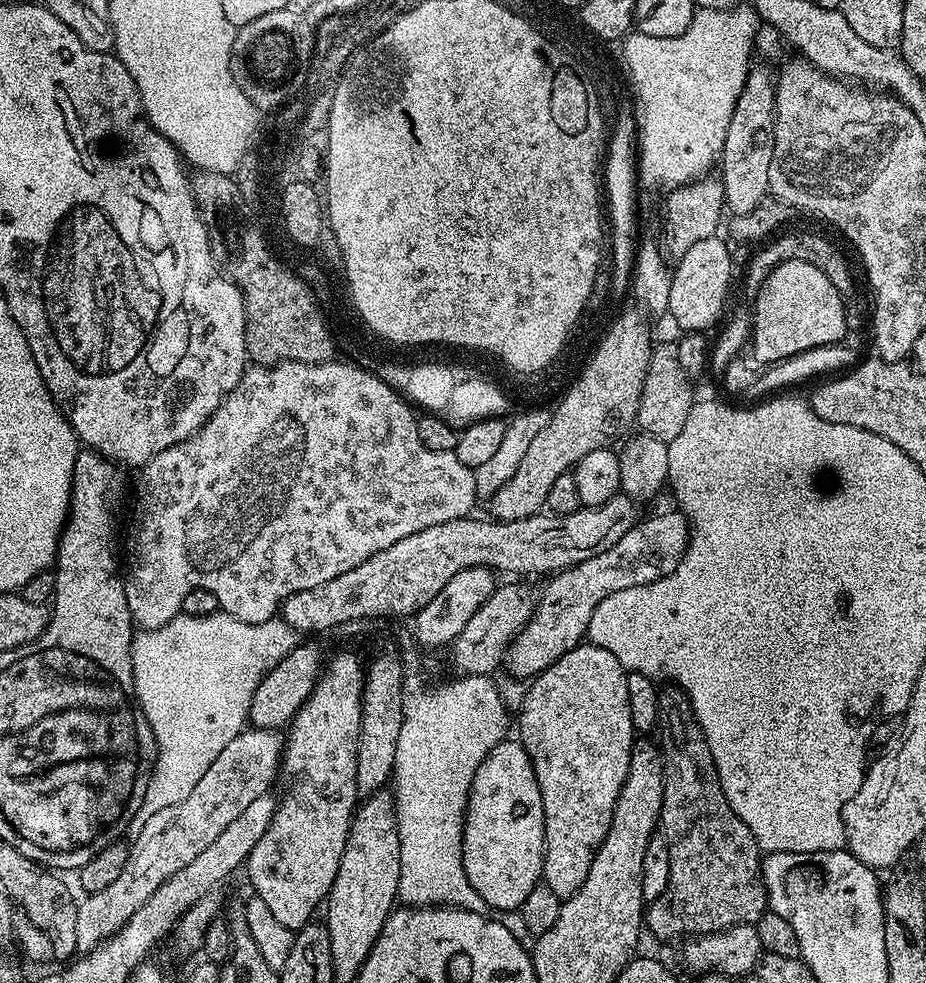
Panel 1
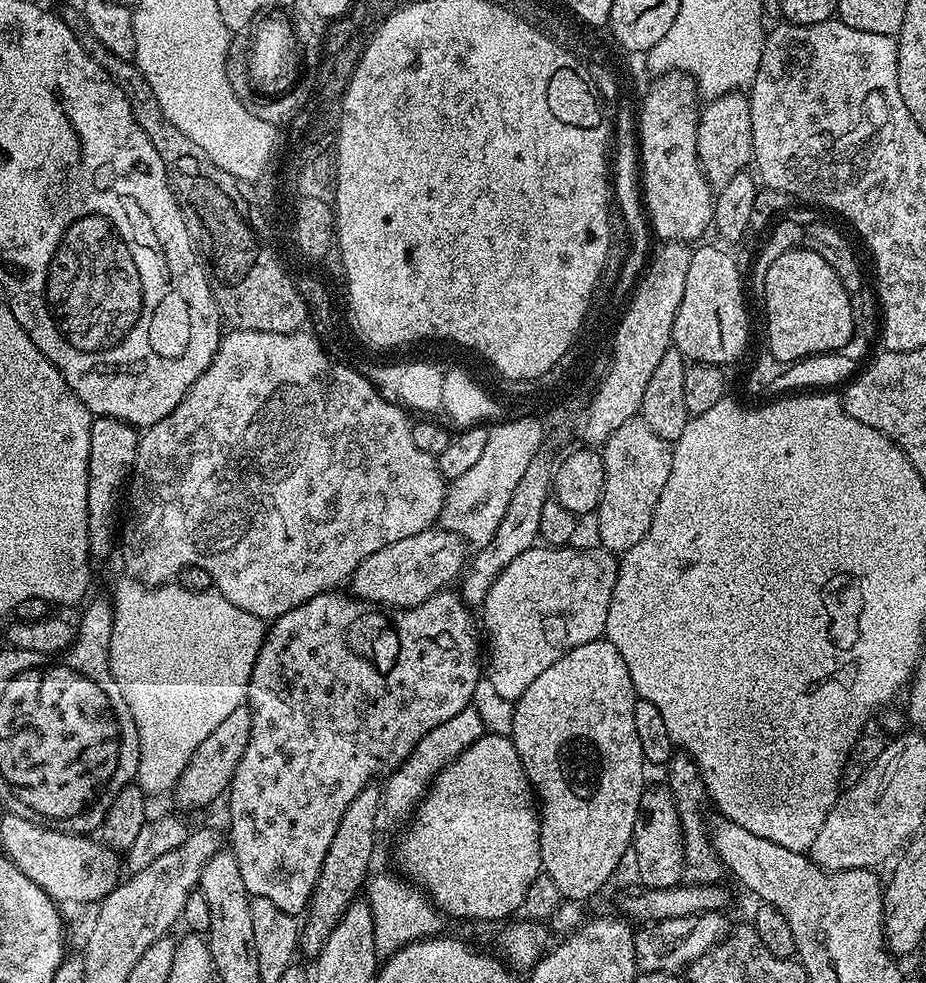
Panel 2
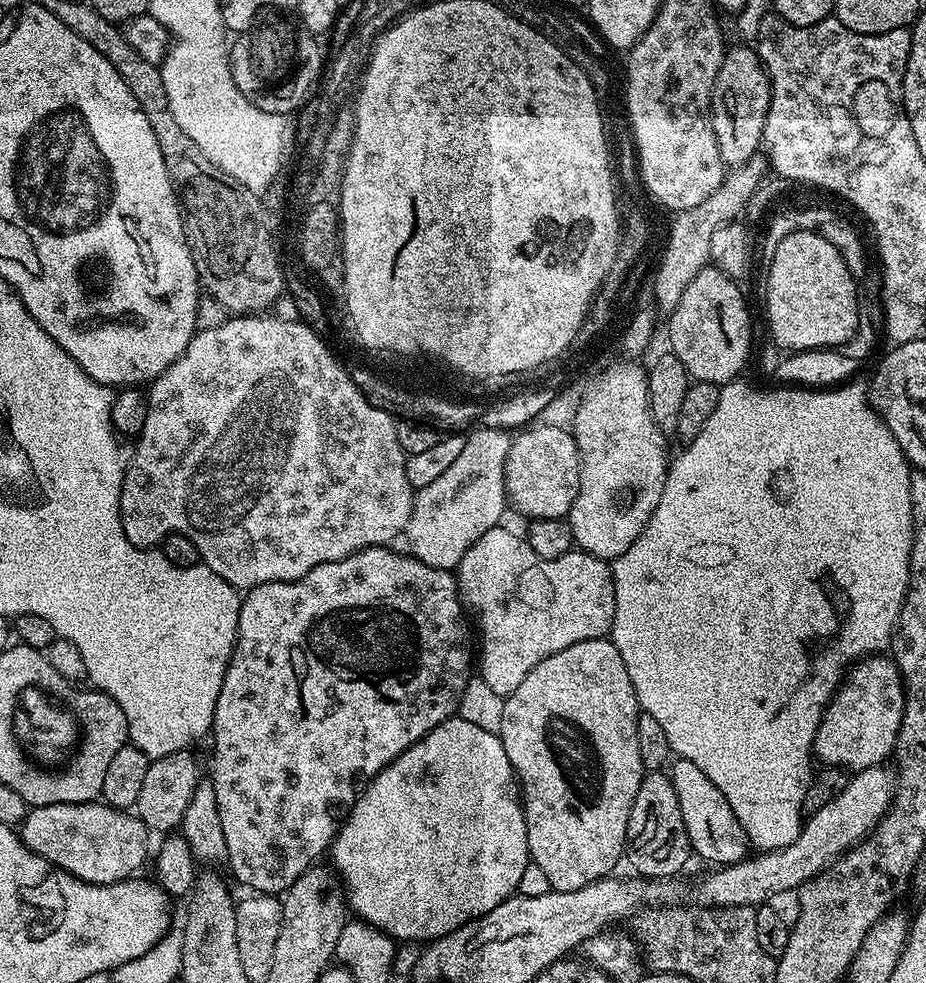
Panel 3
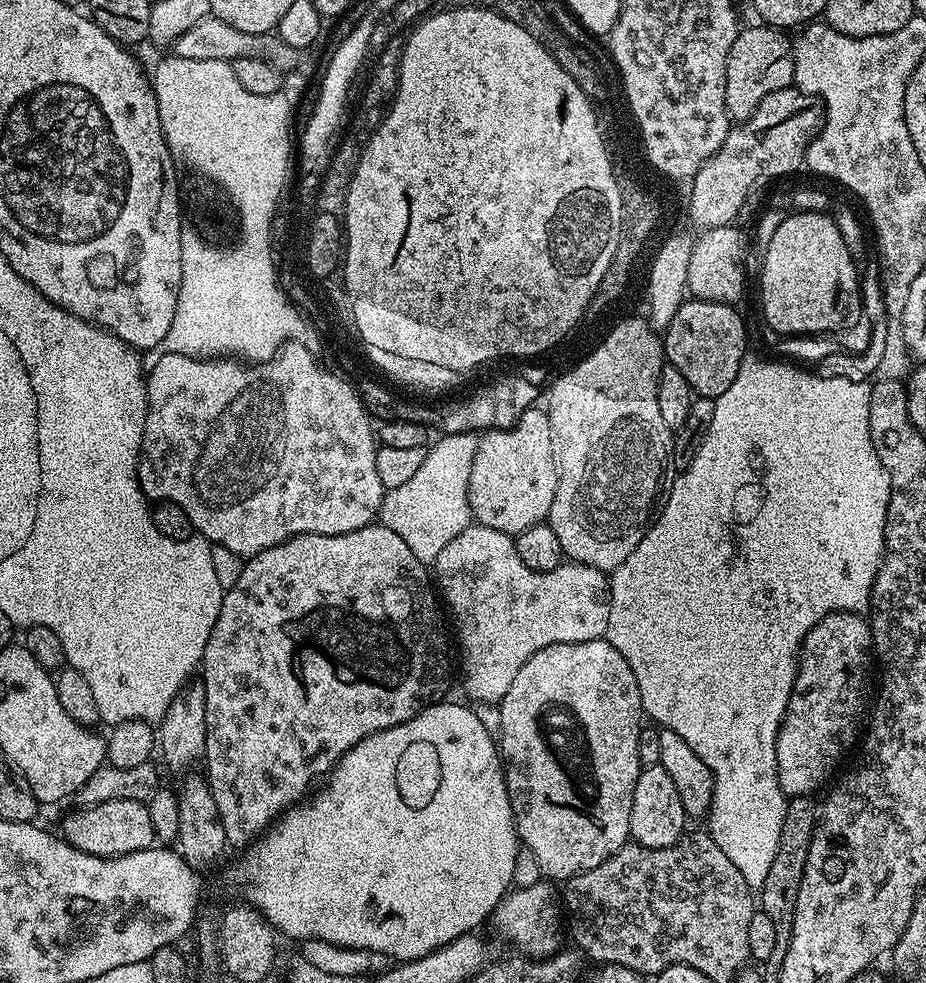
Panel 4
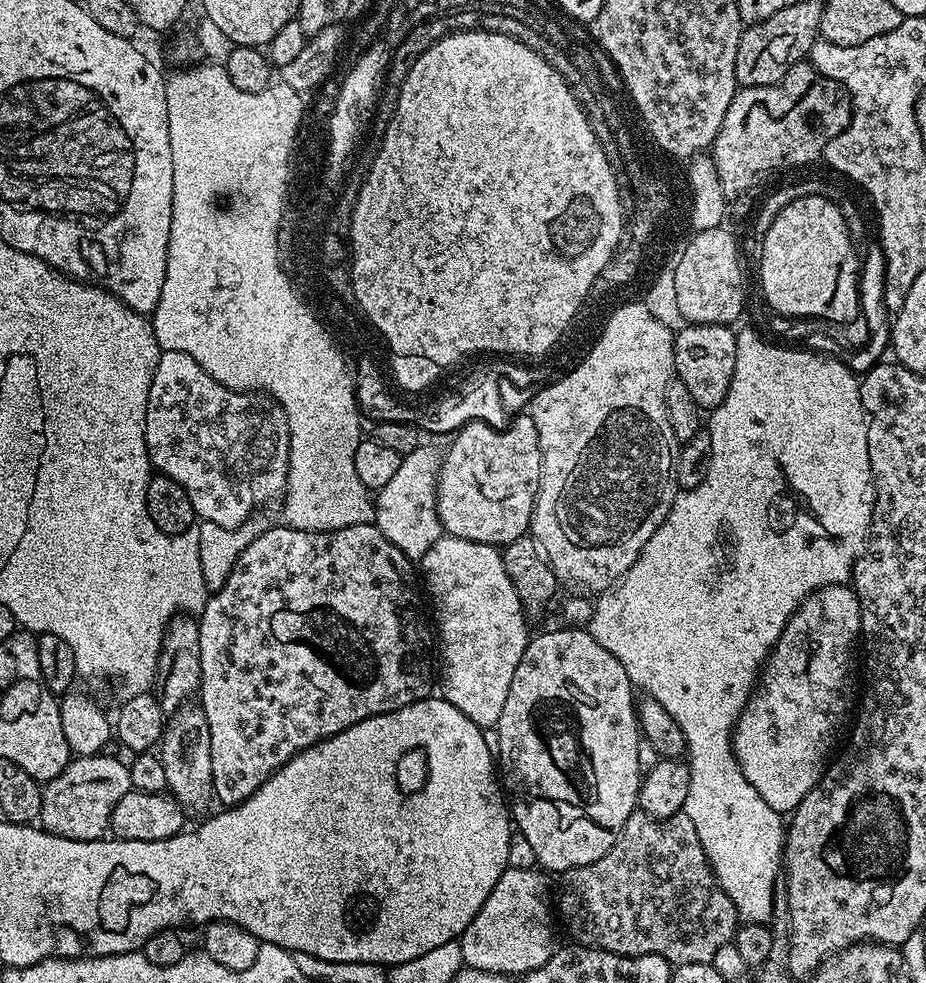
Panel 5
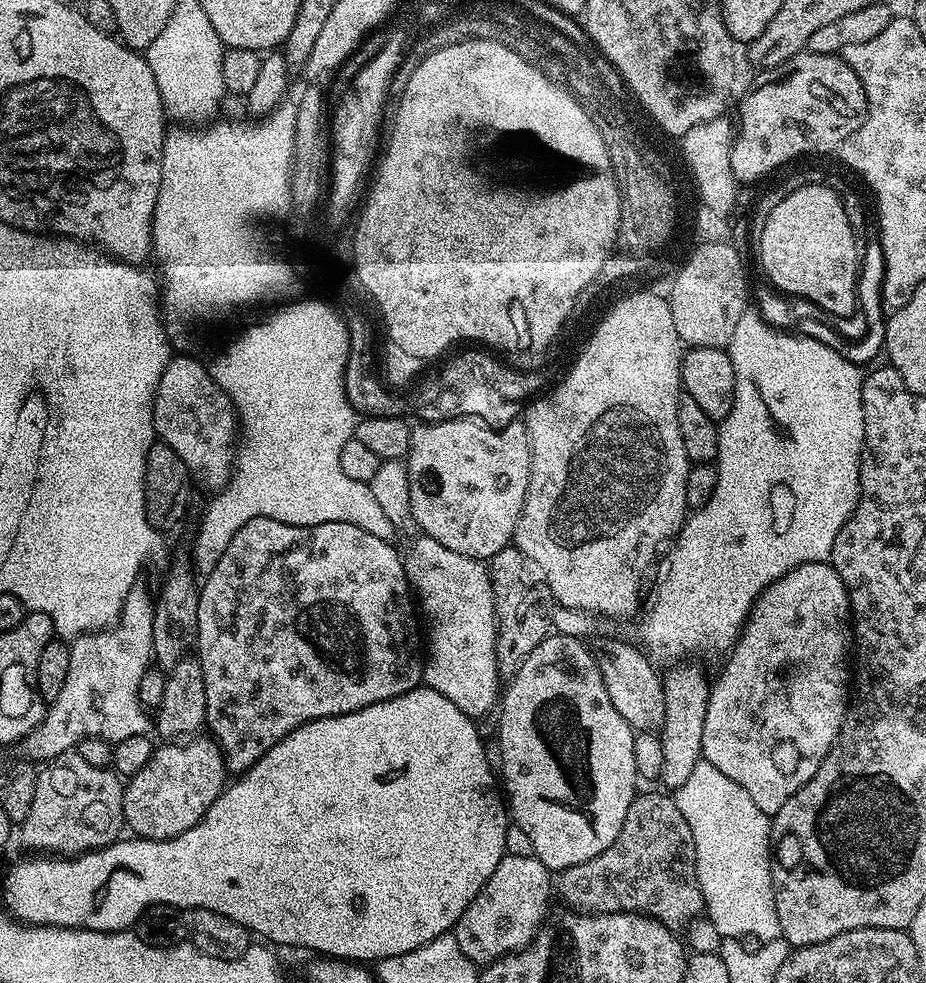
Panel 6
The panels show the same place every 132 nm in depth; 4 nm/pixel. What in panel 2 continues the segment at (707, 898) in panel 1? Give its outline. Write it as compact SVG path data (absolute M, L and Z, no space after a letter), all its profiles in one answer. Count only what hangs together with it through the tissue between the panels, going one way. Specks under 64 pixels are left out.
M680 750L668 761L666 771L668 771L666 787L672 793L674 806L678 810L678 818L682 826L682 838L684 839L683 879L689 884L714 884L723 881L726 869L712 848L712 840L708 836L706 827L706 816L704 820L704 803L707 805L710 800L708 787L704 784L696 761L687 752Z

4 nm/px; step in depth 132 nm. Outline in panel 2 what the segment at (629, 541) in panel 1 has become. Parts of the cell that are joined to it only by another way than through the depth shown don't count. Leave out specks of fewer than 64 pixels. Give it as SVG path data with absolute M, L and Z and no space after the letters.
M537 546L526 550L522 554L518 554L518 558L514 558L514 560L502 570L502 574L498 574L498 578L494 578L494 582L486 594L482 605L482 611L484 611L484 628L488 631L488 644L486 640L486 684L489 684L502 699L508 700L508 702L514 702L518 699L526 690L526 686L530 686L530 682L534 682L534 678L538 678L538 674L542 674L542 670L548 669L549 666L554 666L554 662L558 662L558 658L562 658L562 654L574 650L574 646L586 646L586 642L594 642L604 636L606 614L608 613L610 598L614 590L618 560L613 553L599 546L593 546L593 548L576 547L577 546Z

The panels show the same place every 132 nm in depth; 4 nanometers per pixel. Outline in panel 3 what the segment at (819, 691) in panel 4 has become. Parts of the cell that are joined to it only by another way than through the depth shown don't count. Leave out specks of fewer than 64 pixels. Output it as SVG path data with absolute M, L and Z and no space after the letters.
M877 654L856 661L849 667L840 687L832 695L832 700L824 710L824 717L812 743L815 759L821 765L841 768L852 774L883 765L884 759L887 756L889 759L896 751L898 730L902 726L905 695L904 682L900 678L900 668L891 655Z

